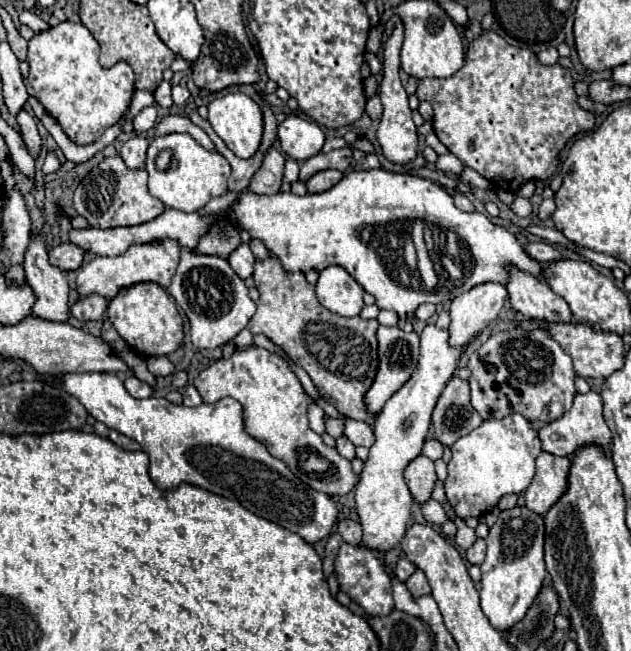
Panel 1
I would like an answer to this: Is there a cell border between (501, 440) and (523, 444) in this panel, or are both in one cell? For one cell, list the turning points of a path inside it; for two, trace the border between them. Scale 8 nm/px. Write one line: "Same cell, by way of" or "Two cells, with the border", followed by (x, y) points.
Same cell, by way of (512, 443)

